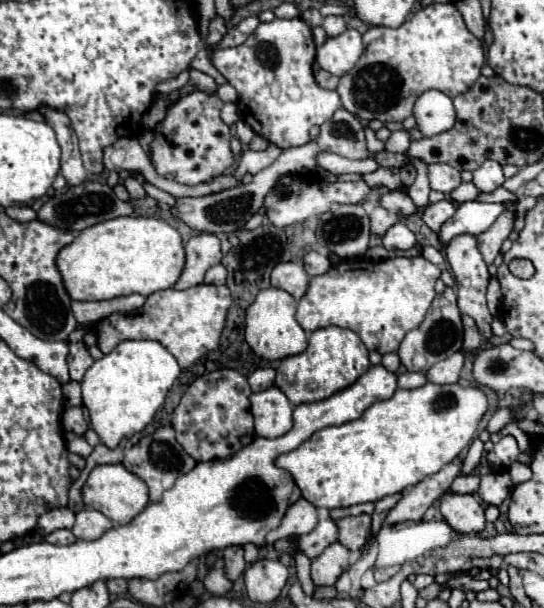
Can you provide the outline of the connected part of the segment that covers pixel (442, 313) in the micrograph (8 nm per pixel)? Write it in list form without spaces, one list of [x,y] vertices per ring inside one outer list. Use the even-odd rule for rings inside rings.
[[[445,288],[443,294],[437,294],[425,320],[421,322],[419,328],[407,332],[407,336],[403,338],[403,342],[399,344],[399,360],[401,364],[411,370],[411,372],[425,372],[429,370],[435,362],[441,362],[445,358],[449,358],[451,354],[459,352],[463,348],[463,324],[461,324],[461,312],[457,308],[457,294],[453,288]],[[421,358],[423,364],[417,364],[415,360]]]

